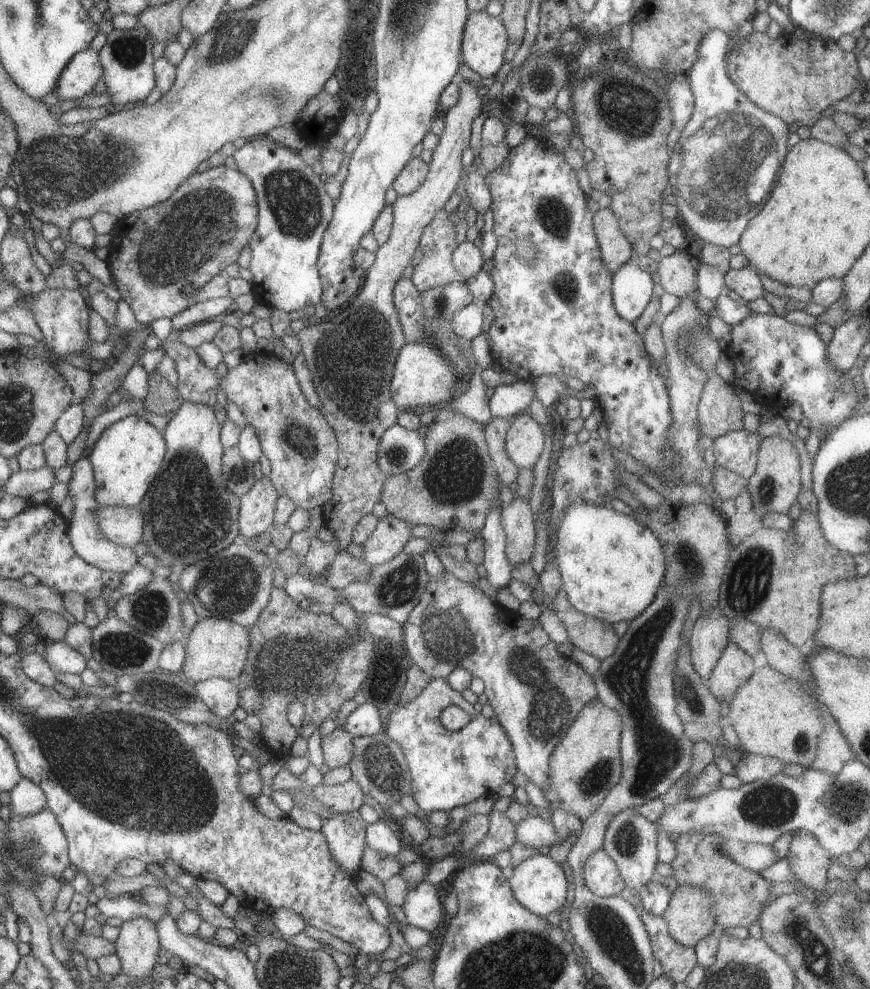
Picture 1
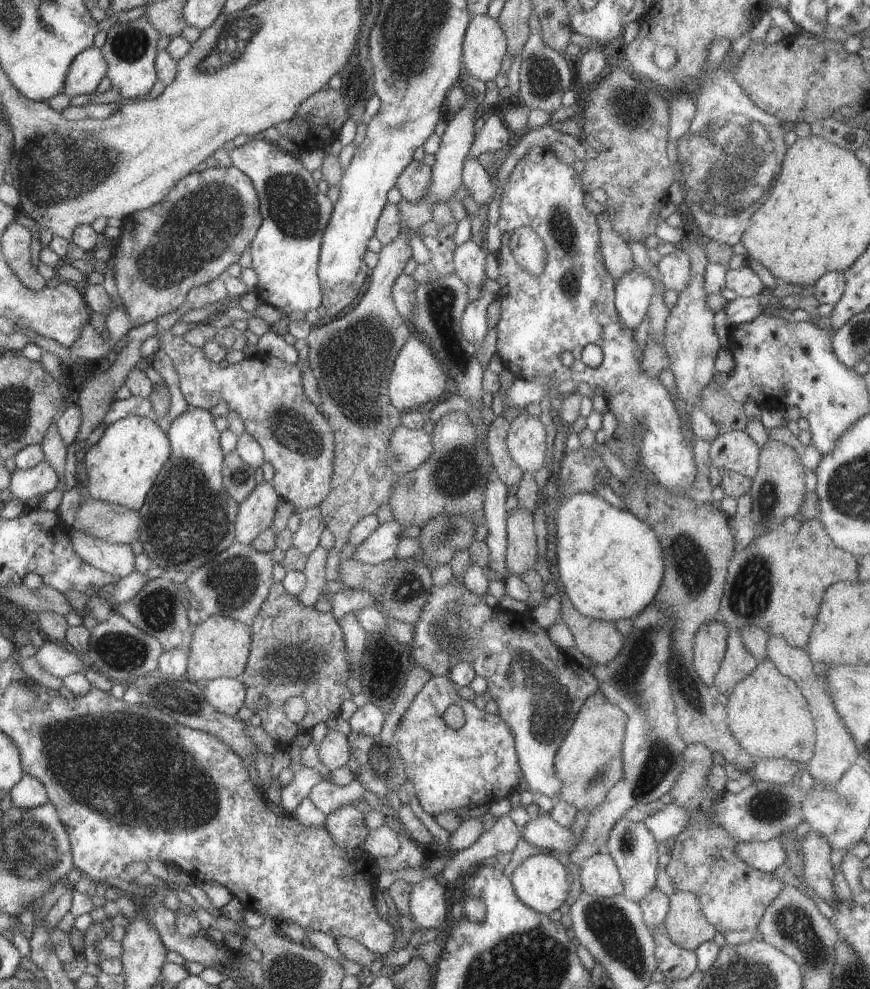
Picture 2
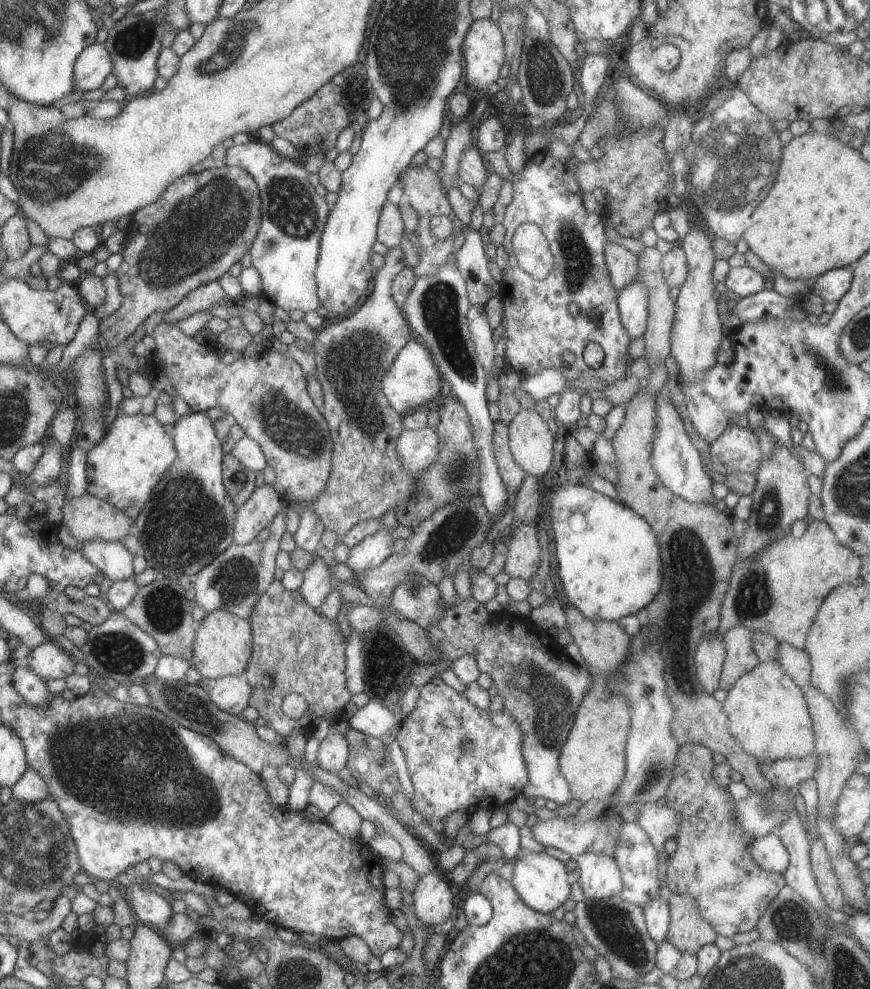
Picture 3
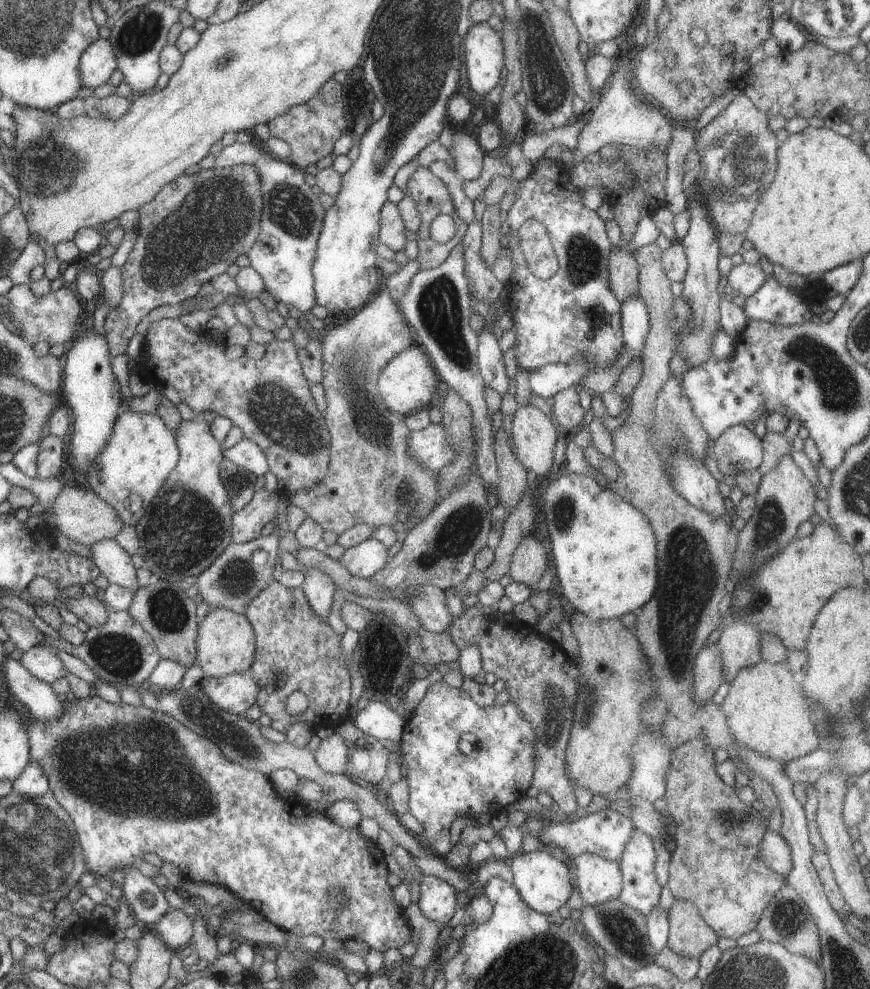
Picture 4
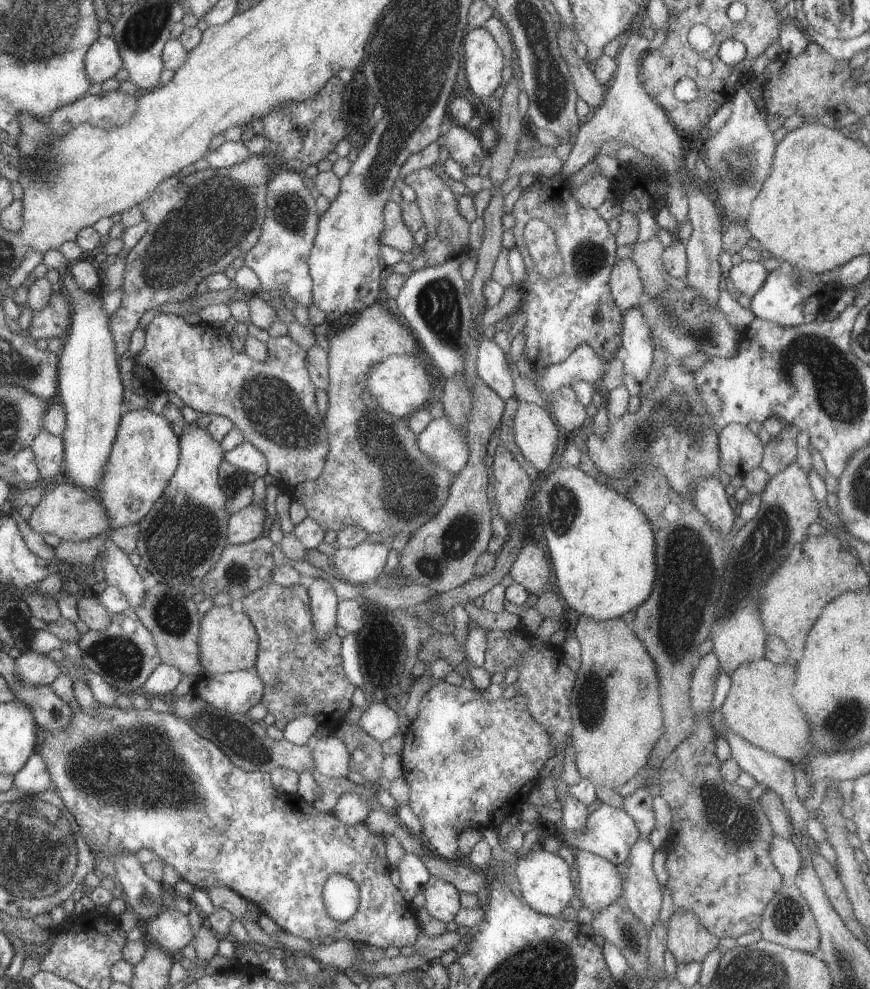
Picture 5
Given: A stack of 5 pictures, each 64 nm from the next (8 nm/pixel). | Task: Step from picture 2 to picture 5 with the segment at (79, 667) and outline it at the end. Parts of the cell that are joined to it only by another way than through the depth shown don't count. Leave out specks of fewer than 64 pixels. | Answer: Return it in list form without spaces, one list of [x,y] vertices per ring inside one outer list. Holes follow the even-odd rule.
[[[30,647],[15,659],[15,678],[21,686],[23,682],[27,686],[50,685],[63,671],[47,654],[36,653]]]

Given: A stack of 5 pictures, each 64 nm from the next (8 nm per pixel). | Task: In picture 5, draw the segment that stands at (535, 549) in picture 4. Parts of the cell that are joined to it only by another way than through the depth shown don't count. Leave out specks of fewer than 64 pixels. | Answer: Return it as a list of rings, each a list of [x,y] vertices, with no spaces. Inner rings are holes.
[[[529,539],[525,540],[509,573],[512,580],[523,586],[528,594],[542,594],[543,586],[549,580],[549,564],[543,550]]]

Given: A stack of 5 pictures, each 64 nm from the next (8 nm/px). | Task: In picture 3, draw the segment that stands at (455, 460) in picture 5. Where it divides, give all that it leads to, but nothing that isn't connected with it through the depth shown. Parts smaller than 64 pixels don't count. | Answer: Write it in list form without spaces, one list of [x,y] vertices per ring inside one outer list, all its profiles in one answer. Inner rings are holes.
[[[426,426],[417,430],[403,428],[395,440],[395,454],[399,456],[403,470],[415,473],[437,460],[438,445],[435,429]]]

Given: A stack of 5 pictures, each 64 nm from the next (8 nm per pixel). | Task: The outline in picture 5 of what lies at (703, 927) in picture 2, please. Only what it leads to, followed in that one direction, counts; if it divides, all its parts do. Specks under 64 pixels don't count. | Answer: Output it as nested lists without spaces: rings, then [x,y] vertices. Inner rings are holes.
[[[689,910],[673,912],[668,918],[666,950],[678,964],[700,963],[716,948],[718,938],[707,932]]]

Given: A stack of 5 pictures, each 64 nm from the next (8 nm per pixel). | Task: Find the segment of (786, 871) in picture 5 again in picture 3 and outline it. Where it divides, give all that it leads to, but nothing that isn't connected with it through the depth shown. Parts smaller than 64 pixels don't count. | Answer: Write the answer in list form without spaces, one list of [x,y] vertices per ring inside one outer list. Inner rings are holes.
[[[774,832],[767,836],[753,840],[751,846],[747,846],[751,860],[767,872],[784,874],[788,864],[788,854]]]

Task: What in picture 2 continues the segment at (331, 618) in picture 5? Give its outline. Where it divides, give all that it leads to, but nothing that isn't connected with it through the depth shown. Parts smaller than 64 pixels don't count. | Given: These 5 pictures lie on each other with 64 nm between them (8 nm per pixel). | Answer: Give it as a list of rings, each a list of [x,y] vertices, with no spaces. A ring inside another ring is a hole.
[[[317,544],[305,557],[306,561],[302,570],[306,578],[305,588],[301,590],[298,598],[309,607],[313,607],[320,596],[326,593],[325,558],[327,550]]]

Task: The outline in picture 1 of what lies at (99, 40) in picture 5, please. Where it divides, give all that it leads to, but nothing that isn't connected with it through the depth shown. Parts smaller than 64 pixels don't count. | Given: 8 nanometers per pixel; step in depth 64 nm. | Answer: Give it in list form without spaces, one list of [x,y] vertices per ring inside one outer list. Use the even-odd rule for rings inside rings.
[[[85,49],[75,53],[59,74],[55,93],[60,100],[81,98],[83,94],[93,91],[95,83],[102,78],[101,64],[97,53]]]

